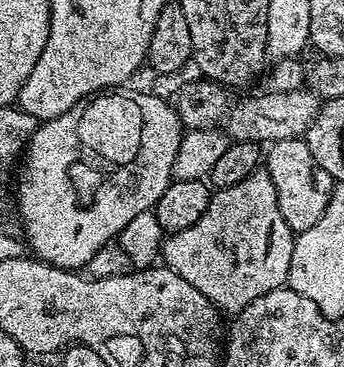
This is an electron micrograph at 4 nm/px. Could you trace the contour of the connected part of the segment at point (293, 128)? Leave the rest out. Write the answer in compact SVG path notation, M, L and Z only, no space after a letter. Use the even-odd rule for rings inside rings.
M198 78L195 84L186 84L178 92L178 117L187 129L216 128L235 141L273 142L297 140L305 137L308 126L316 118L320 100L313 91L271 92L266 96L246 96L237 104L227 89L213 80Z

